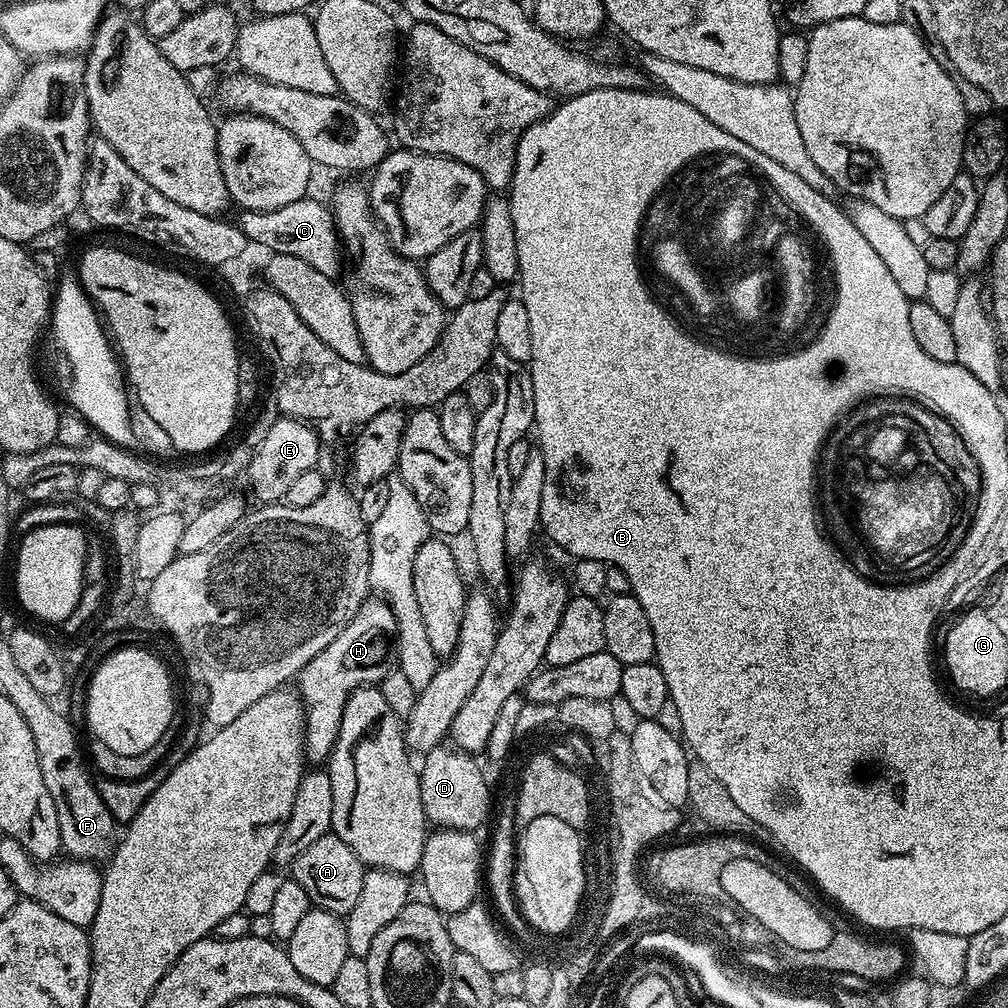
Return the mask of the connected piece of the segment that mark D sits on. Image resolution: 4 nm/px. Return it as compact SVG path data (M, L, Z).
M441 746L430 750L424 757L424 768L419 769L420 793L425 817L436 823L440 830L472 832L488 816L492 796L481 765L473 755L455 746Z

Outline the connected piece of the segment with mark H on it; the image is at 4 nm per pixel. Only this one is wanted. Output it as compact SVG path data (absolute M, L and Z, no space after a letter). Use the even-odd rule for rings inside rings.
M380 598L365 599L355 616L324 650L309 661L298 673L298 695L306 711L303 713L302 743L304 754L313 765L320 766L332 754L340 733L344 707L352 693L365 687L379 685L388 675L388 655L393 655L396 640L396 619L390 606Z

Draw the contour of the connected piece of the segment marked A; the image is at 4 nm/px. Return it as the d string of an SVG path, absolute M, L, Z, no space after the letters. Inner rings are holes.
M331 830L318 838L318 842L310 842L310 846L306 846L306 850L302 850L302 854L298 854L296 861L290 866L291 879L306 890L313 905L341 918L347 917L348 912L354 910L358 898L362 898L365 871L366 866L360 861L358 854L354 854L354 850L350 850L350 846L346 846L346 842L342 842L342 838L338 838Z

